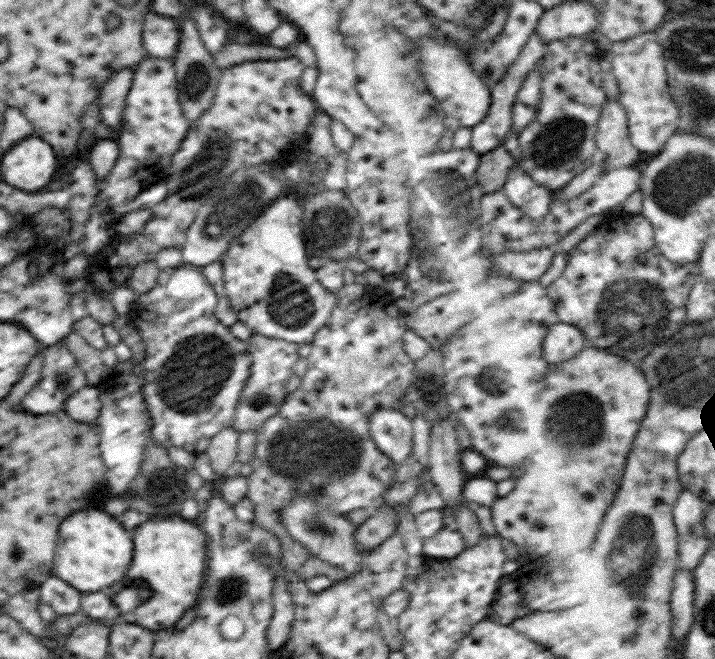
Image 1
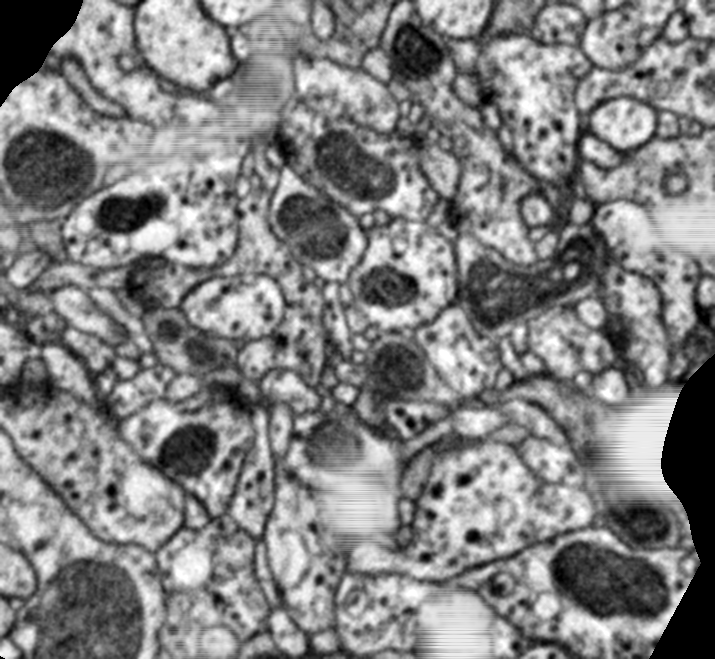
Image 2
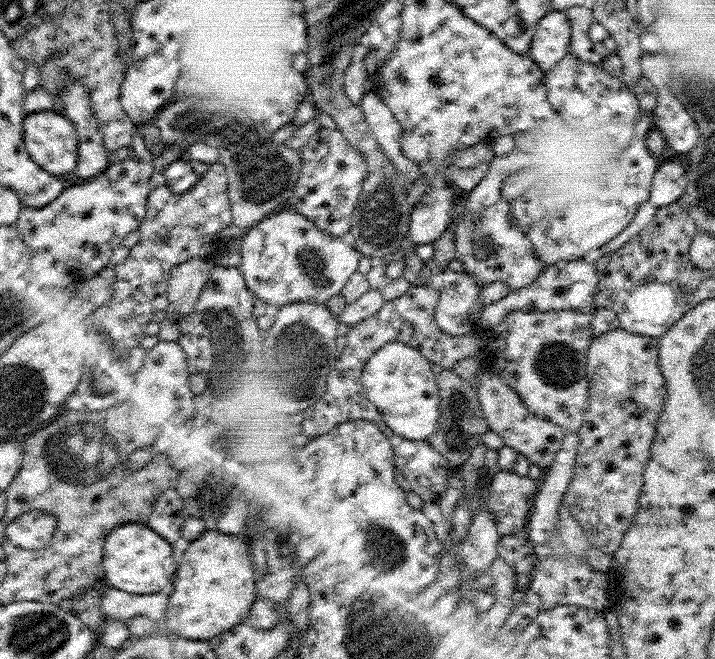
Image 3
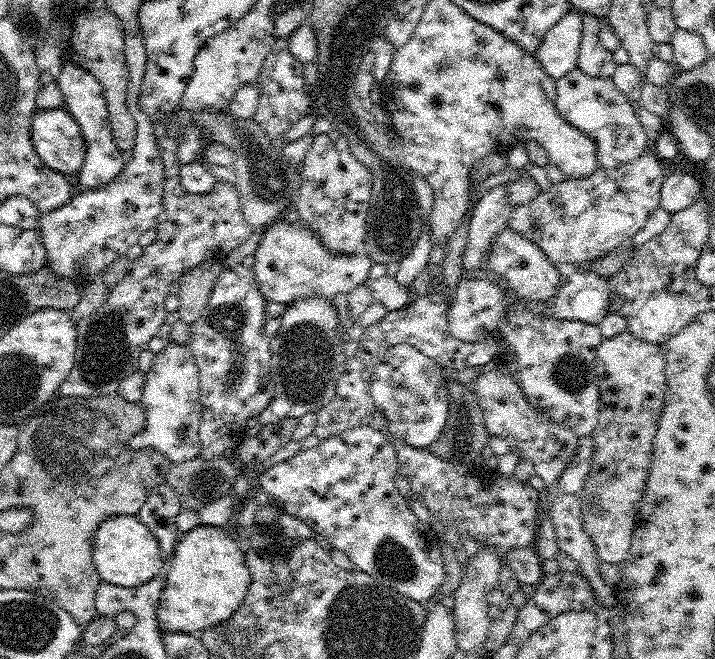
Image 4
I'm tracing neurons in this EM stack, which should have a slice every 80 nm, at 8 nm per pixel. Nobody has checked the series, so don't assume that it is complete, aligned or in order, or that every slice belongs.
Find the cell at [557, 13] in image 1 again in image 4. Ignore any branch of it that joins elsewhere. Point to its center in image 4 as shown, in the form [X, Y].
[558, 54]

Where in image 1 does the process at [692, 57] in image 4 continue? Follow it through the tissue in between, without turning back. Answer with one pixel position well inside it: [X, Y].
[629, 11]

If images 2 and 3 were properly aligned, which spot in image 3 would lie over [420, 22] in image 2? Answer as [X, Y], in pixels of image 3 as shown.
[80, 383]

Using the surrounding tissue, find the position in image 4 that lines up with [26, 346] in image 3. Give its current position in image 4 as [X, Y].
[18, 335]

